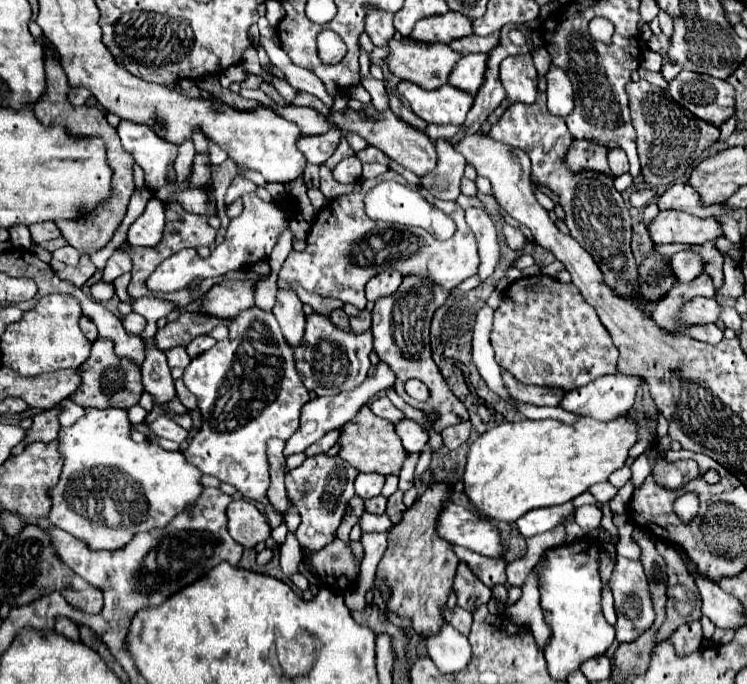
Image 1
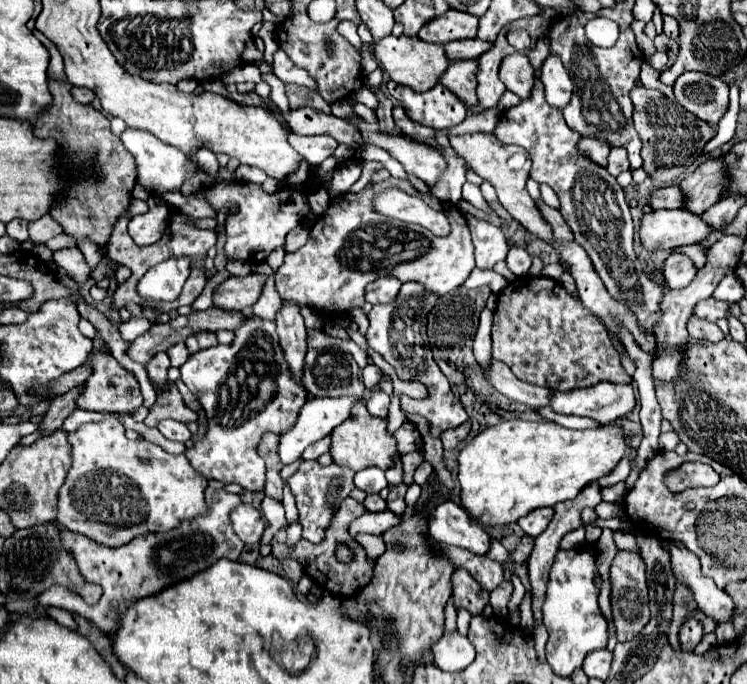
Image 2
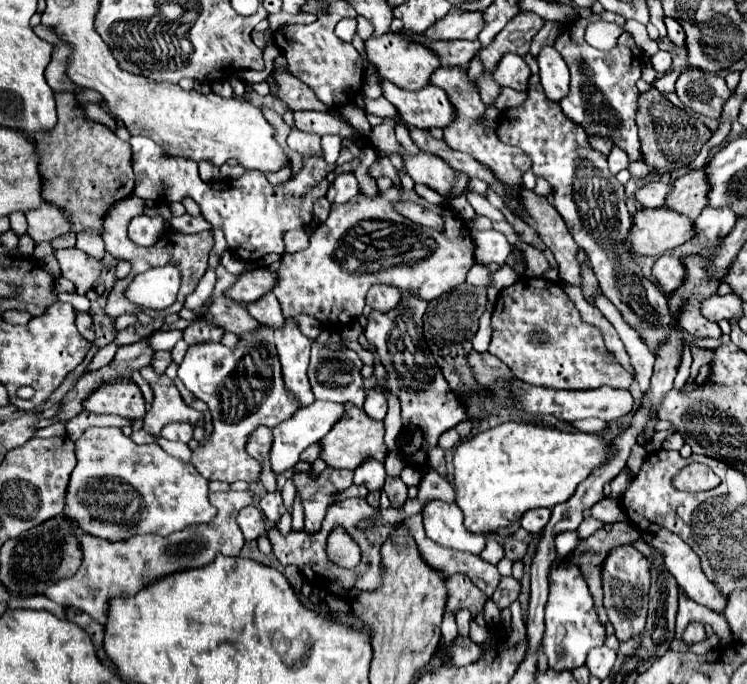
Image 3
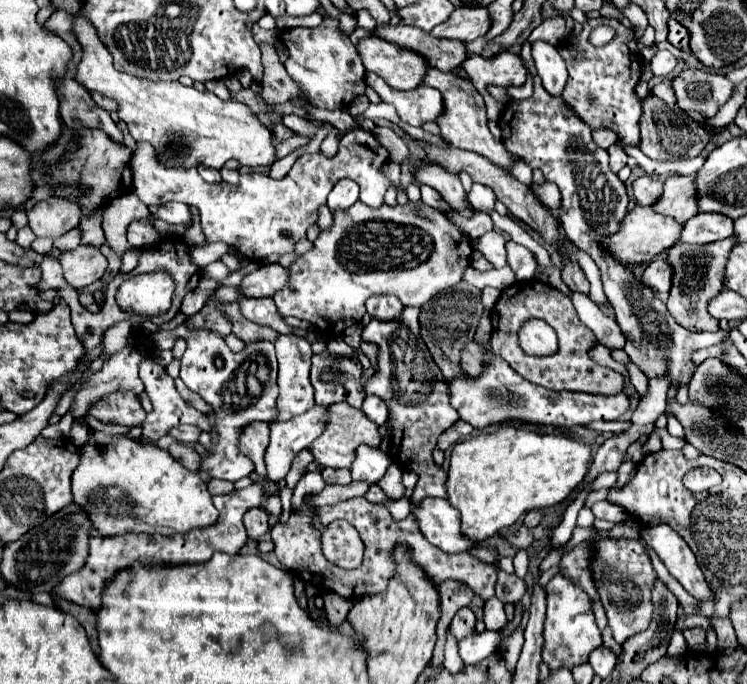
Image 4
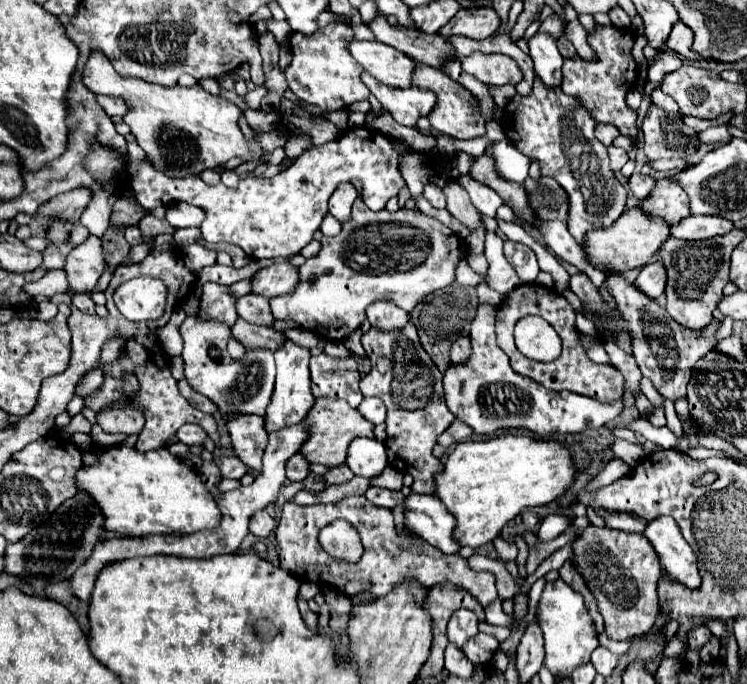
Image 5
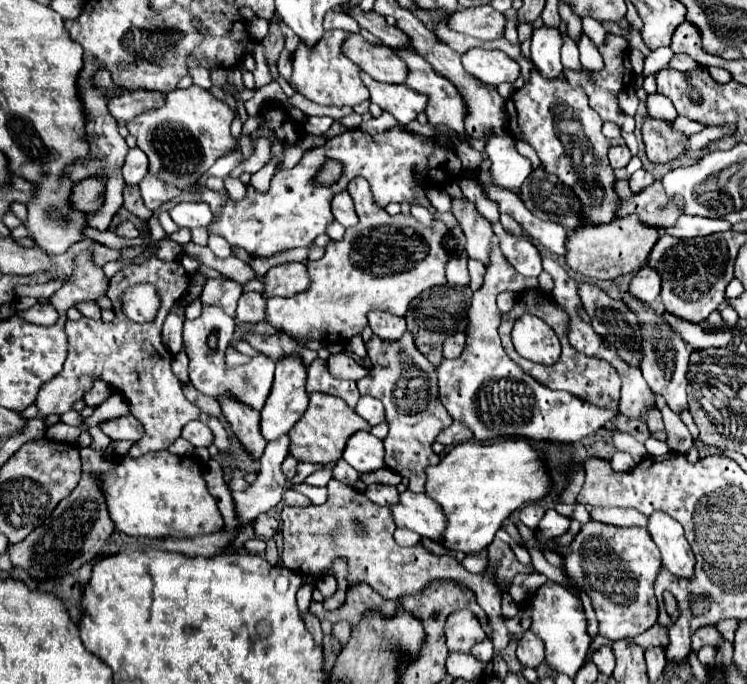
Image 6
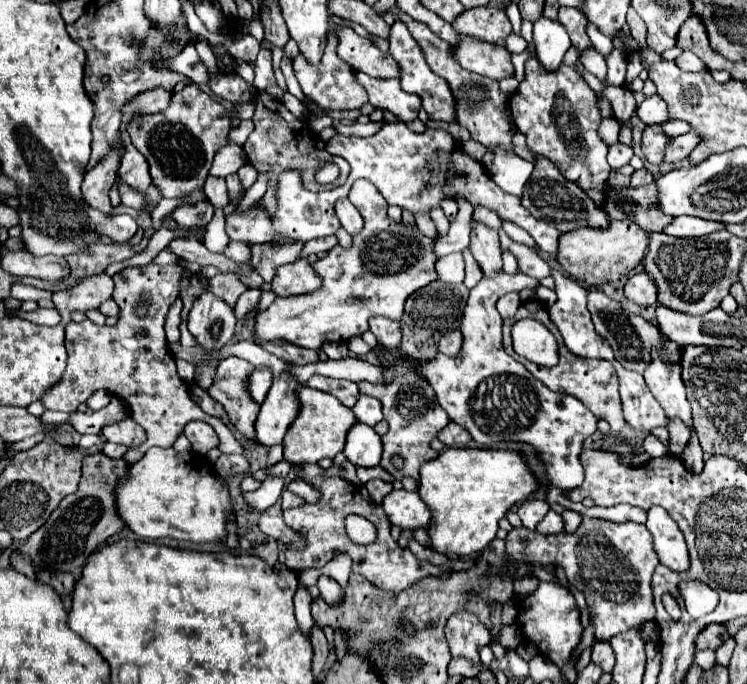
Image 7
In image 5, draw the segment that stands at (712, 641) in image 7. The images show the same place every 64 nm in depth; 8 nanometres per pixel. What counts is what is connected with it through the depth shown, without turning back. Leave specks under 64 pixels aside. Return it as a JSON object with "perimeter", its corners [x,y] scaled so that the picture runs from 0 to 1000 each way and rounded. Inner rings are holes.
{"perimeter":[[[940,912],[940,915],[932,915],[932,918],[924,921],[924,927],[921,927],[921,947],[937,950],[948,936],[950,936],[950,921],[948,921],[942,912]]]}

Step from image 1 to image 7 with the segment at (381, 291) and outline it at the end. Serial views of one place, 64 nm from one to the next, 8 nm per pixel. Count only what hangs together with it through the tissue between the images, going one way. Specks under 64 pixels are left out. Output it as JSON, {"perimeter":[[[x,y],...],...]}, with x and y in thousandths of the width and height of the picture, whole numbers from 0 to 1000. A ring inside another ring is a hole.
{"perimeter":[[[501,462],[501,465],[495,465],[495,482],[501,485],[501,491],[506,494],[506,503],[509,503],[511,509],[530,512],[530,509],[535,506],[538,482],[535,482],[535,477],[533,477],[533,468]]]}

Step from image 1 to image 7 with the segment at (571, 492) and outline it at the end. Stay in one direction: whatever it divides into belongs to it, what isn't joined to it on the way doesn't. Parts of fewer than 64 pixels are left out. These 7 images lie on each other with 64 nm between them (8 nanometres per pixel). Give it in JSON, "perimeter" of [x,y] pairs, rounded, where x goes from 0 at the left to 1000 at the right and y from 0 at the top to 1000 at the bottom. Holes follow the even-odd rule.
{"perimeter":[[[600,655],[584,673],[562,684],[560,722],[576,740],[581,766],[573,781],[584,807],[608,807],[616,813],[643,810],[664,784],[669,757],[688,740],[720,716],[720,702],[699,673],[696,658],[688,655]]]}

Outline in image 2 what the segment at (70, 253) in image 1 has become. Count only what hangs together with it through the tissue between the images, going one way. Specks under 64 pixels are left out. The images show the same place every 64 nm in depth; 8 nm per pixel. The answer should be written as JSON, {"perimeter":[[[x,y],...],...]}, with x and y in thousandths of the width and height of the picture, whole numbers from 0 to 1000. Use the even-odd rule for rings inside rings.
{"perimeter":[[[99,360],[99,363],[86,363],[86,365],[75,365],[71,370],[70,380],[86,395],[90,396],[92,404],[108,418],[118,409],[120,404],[120,392],[110,374],[110,368]]]}

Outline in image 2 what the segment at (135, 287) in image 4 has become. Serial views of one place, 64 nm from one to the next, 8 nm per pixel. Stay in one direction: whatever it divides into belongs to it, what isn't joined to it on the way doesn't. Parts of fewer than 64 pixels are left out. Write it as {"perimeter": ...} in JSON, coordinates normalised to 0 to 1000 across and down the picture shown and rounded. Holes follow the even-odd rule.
{"perimeter":[[[252,376],[225,377],[195,398],[195,404],[185,412],[185,427],[190,436],[206,442],[230,442],[241,433],[254,395],[257,386]]]}

